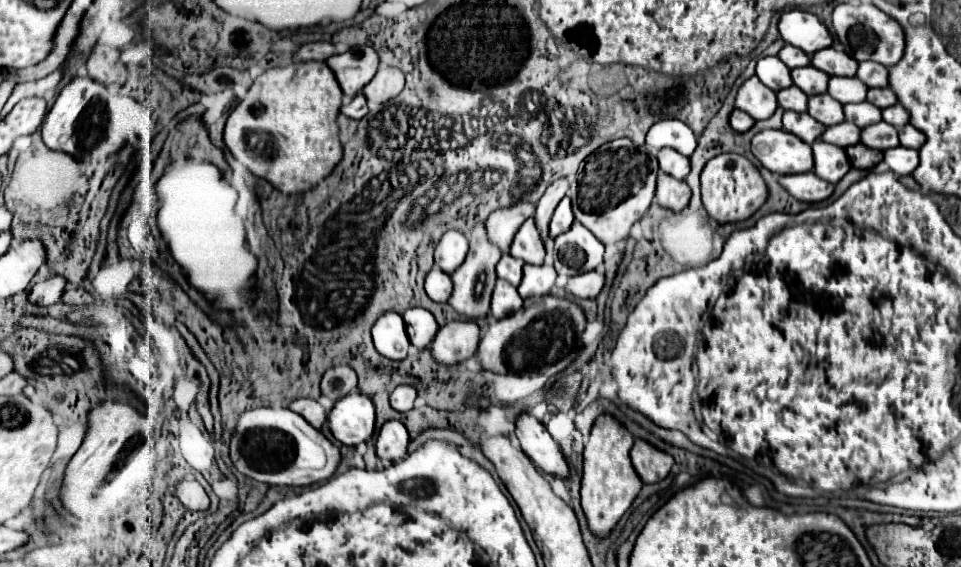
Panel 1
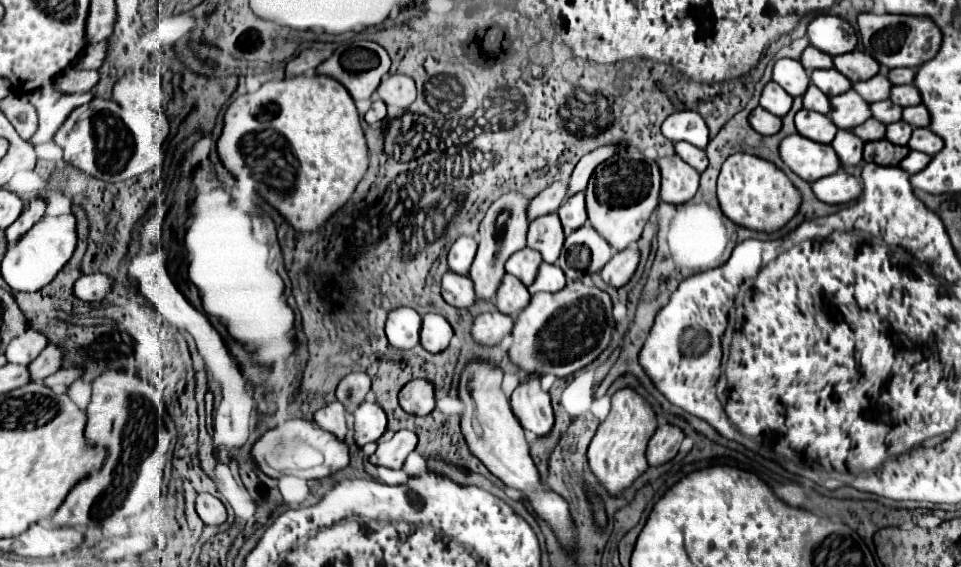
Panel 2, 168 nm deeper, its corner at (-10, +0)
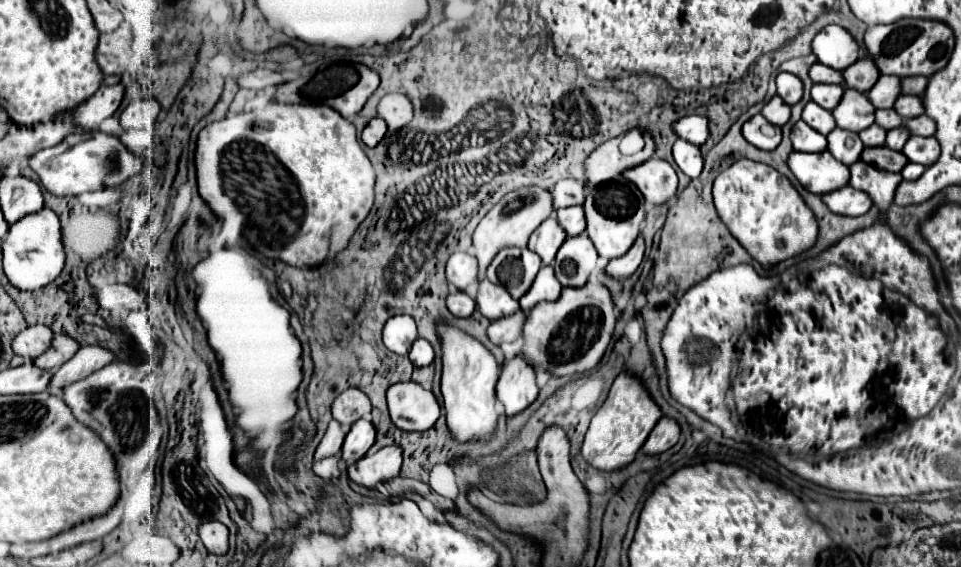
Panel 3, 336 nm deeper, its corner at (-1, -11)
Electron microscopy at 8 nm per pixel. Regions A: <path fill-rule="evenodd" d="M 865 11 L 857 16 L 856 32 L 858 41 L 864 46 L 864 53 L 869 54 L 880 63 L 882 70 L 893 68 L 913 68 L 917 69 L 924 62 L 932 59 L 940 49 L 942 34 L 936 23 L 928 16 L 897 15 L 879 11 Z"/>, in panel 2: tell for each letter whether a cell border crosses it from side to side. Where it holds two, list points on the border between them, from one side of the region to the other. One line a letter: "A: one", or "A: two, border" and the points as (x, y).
A: one

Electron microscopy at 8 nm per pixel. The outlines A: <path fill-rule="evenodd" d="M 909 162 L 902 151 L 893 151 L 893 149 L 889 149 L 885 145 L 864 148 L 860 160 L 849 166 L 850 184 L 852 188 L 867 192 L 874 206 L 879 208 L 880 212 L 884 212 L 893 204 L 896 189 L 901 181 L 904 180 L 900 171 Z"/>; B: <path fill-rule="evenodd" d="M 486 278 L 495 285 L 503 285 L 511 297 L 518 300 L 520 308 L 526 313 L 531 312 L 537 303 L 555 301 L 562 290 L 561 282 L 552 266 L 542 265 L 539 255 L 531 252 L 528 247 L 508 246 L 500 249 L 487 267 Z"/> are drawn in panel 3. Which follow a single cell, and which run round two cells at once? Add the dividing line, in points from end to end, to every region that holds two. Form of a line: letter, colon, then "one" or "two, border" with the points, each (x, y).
A: two, border (860, 160), (864, 160), (882, 171), (899, 173)
B: two, border (542, 265), (536, 272), (528, 289), (518, 300)

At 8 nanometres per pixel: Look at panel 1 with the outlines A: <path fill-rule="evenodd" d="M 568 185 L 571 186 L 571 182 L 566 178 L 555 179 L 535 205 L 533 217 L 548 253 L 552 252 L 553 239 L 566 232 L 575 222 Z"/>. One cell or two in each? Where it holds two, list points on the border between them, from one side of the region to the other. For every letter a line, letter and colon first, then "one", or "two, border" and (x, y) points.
A: two, border (568, 194), (555, 206), (552, 212), (548, 225), (548, 235), (552, 239)

